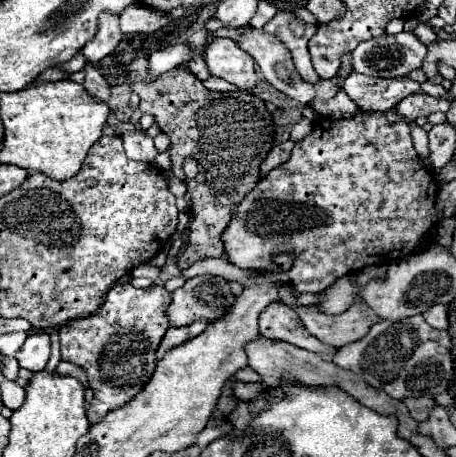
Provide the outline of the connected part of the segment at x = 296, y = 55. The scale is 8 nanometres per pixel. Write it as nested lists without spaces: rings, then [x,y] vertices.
[[[277,11],[277,17],[273,17],[273,21],[269,21],[263,29],[275,35],[291,51],[293,63],[303,81],[309,81],[309,83],[319,81],[319,75],[311,65],[308,51],[308,41],[316,33],[317,25],[299,21],[291,11]]]

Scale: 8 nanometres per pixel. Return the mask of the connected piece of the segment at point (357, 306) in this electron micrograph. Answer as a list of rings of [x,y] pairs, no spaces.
[[[281,287],[279,293],[285,305],[297,311],[303,325],[309,329],[309,333],[315,335],[319,341],[325,341],[325,345],[331,345],[335,349],[365,337],[369,327],[379,321],[379,315],[373,313],[373,309],[369,309],[361,301],[353,303],[351,309],[341,315],[325,315],[315,305],[299,307],[297,297],[289,287]]]

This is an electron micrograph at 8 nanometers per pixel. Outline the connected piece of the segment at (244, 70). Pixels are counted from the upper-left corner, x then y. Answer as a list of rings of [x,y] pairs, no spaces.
[[[215,37],[211,43],[207,43],[203,57],[211,75],[225,79],[239,89],[255,87],[255,61],[241,51],[233,39]]]

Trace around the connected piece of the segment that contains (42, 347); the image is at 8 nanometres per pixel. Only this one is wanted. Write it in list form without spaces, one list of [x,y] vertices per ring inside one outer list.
[[[31,333],[23,347],[15,353],[15,359],[19,361],[19,367],[29,371],[43,371],[49,361],[49,335],[47,333]]]

